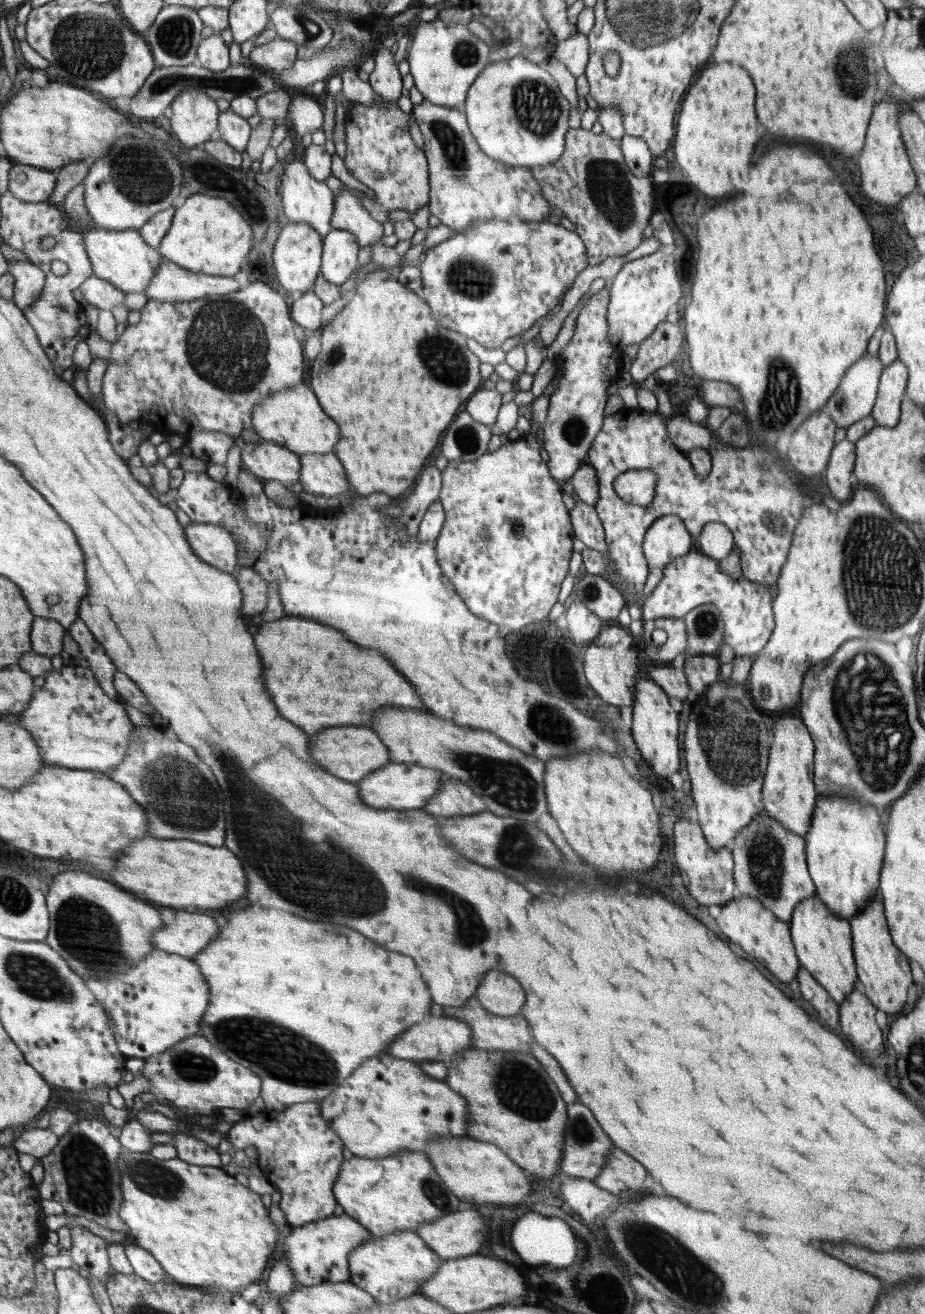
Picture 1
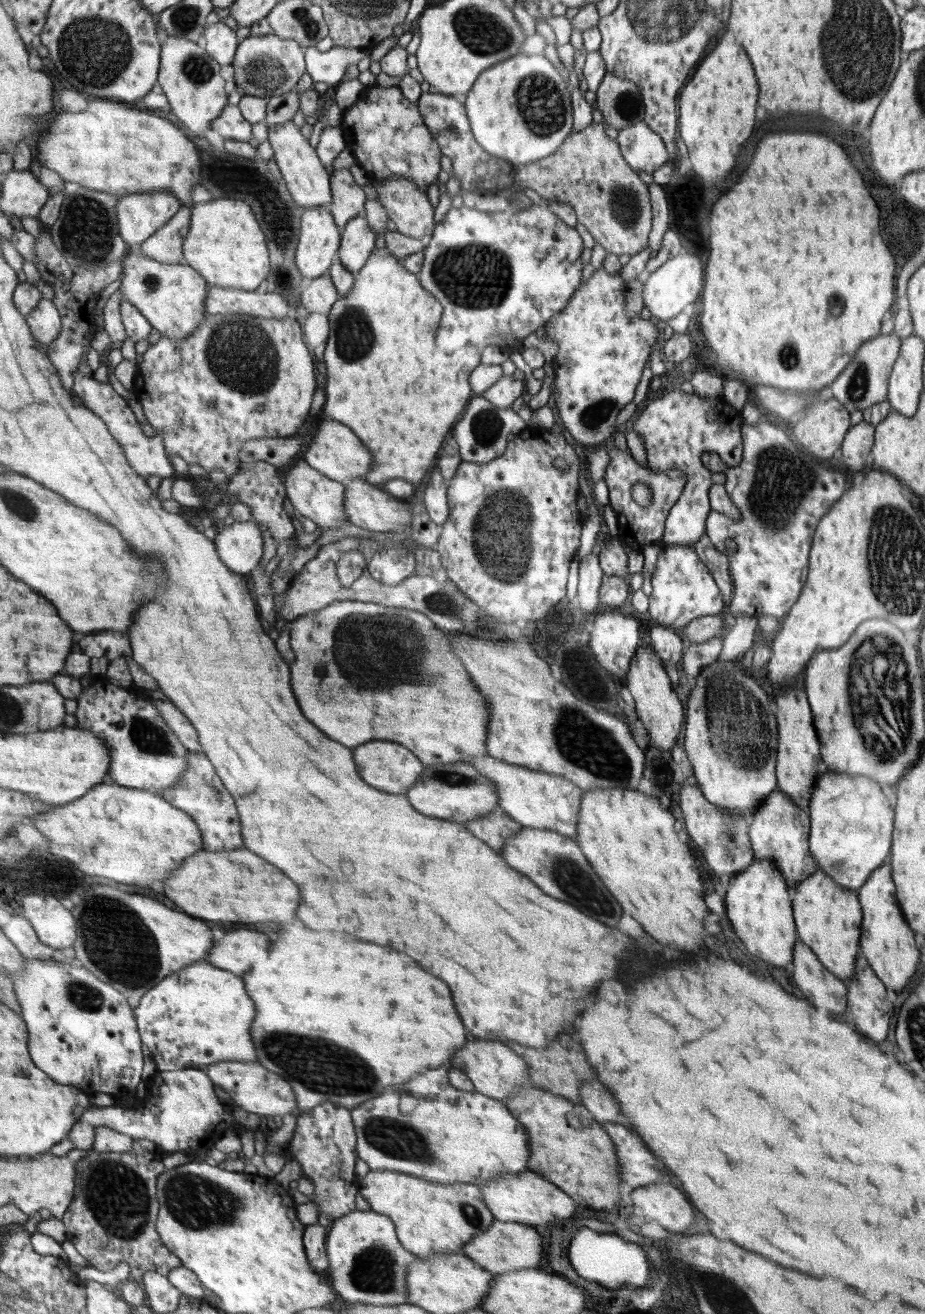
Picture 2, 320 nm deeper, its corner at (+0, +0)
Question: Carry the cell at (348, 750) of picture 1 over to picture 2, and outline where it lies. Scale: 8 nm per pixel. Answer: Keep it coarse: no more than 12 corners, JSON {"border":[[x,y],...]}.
{"border":[[404,745],[354,748],[366,785],[403,795],[426,767]]}

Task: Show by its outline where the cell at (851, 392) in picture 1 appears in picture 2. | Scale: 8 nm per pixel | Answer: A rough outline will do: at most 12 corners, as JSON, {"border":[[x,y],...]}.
{"border":[[892,331],[866,341],[832,383],[849,412],[887,399],[901,349]]}

